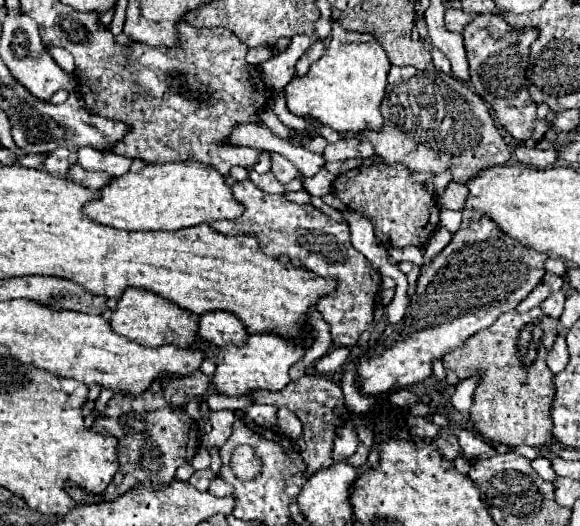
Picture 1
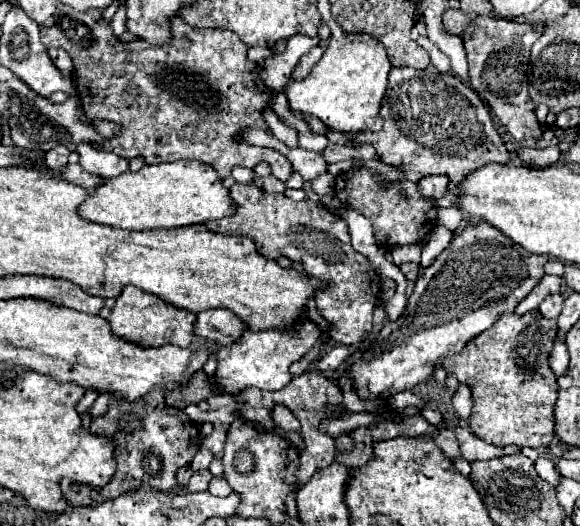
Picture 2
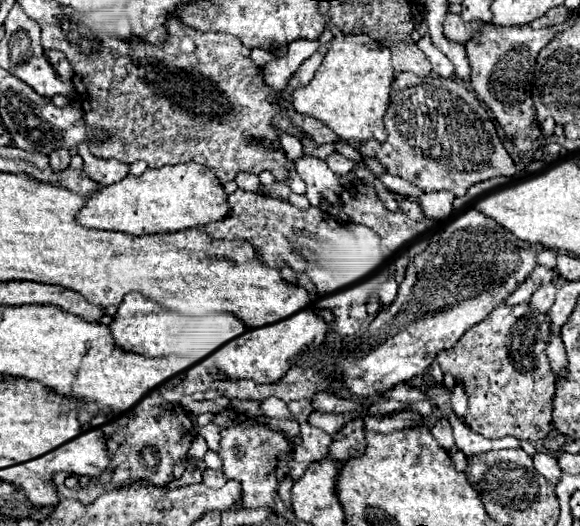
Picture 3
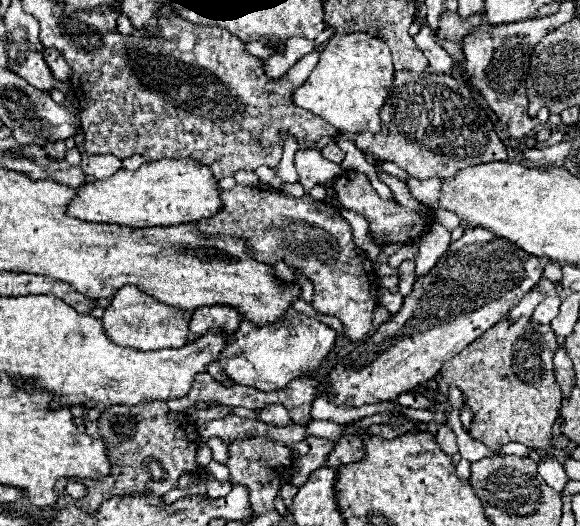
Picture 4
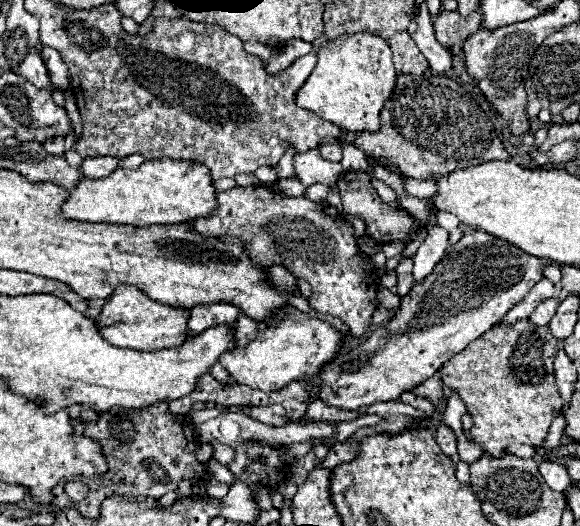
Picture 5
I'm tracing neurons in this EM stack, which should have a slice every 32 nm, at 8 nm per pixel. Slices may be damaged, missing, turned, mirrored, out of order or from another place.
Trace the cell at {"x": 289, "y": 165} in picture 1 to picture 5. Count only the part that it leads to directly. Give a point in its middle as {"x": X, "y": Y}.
{"x": 188, "y": 91}

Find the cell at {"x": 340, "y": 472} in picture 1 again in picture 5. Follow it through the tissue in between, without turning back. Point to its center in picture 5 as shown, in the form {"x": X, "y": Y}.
{"x": 314, "y": 514}

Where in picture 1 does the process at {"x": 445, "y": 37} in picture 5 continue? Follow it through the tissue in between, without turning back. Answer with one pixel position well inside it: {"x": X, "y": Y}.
{"x": 456, "y": 21}

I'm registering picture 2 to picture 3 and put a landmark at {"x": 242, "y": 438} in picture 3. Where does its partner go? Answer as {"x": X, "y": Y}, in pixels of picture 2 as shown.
{"x": 247, "y": 447}

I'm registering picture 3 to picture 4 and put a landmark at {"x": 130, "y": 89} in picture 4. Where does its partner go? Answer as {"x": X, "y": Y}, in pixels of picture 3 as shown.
{"x": 132, "y": 93}

